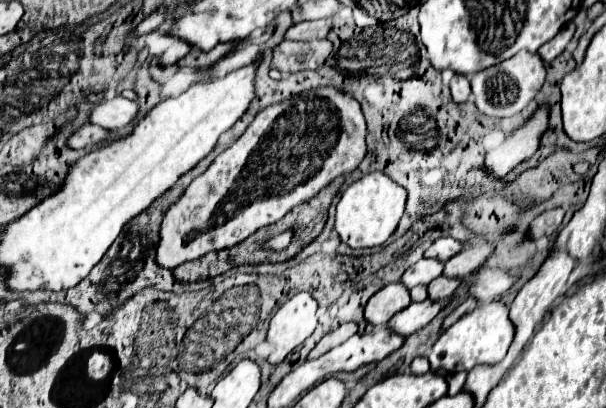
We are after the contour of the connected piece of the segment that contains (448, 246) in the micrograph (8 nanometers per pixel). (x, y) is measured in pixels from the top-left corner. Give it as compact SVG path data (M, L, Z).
M440 237L436 239L424 253L424 257L432 257L438 261L448 261L450 257L454 257L458 251L462 249L462 243L452 239L452 237Z

